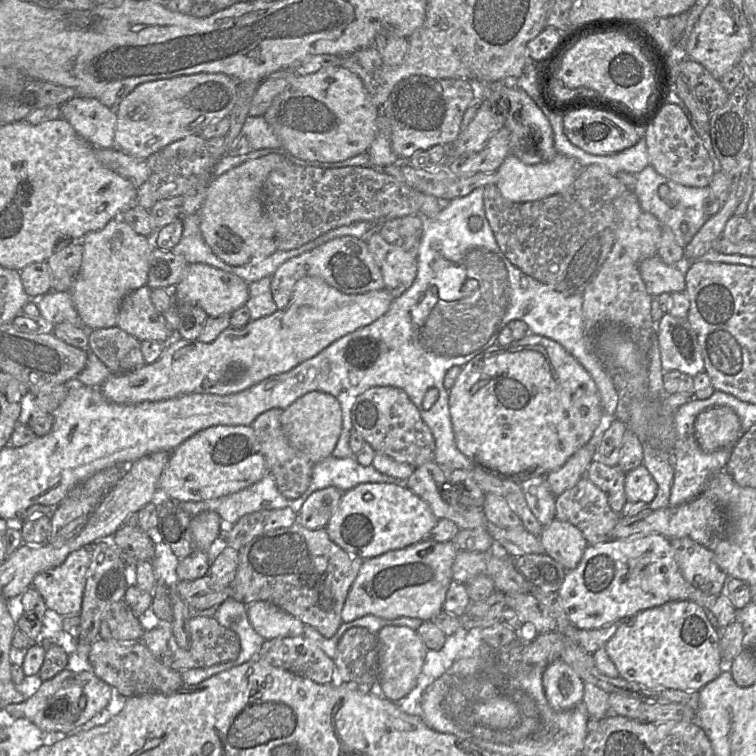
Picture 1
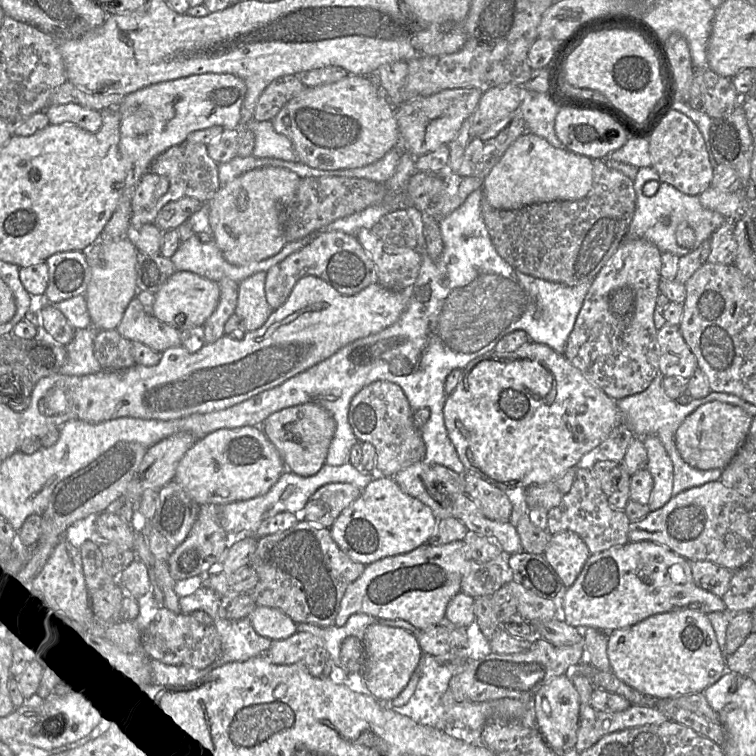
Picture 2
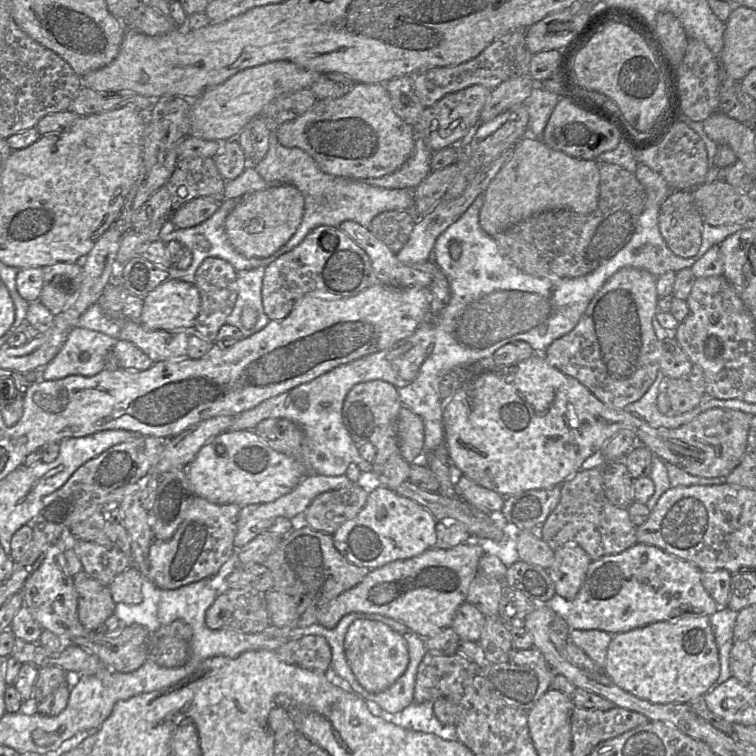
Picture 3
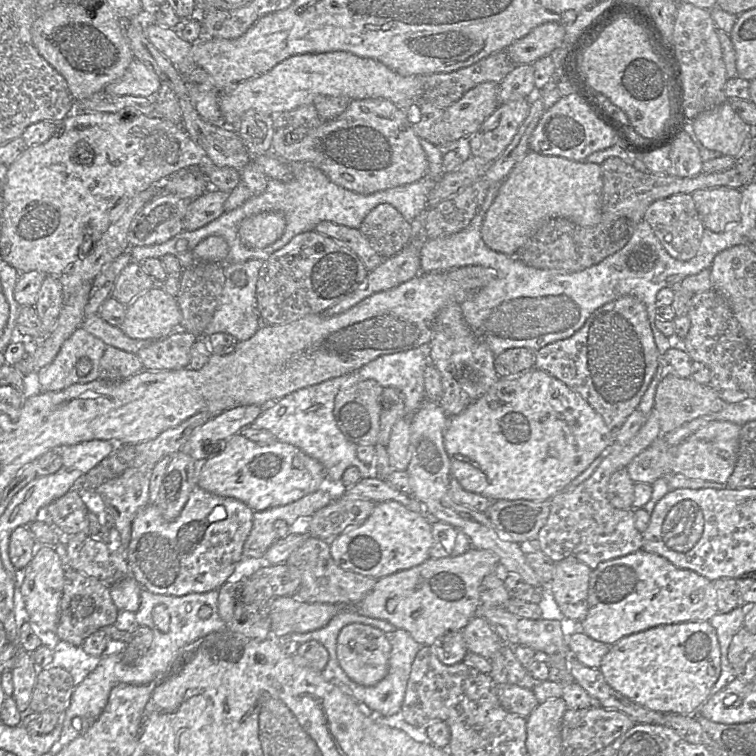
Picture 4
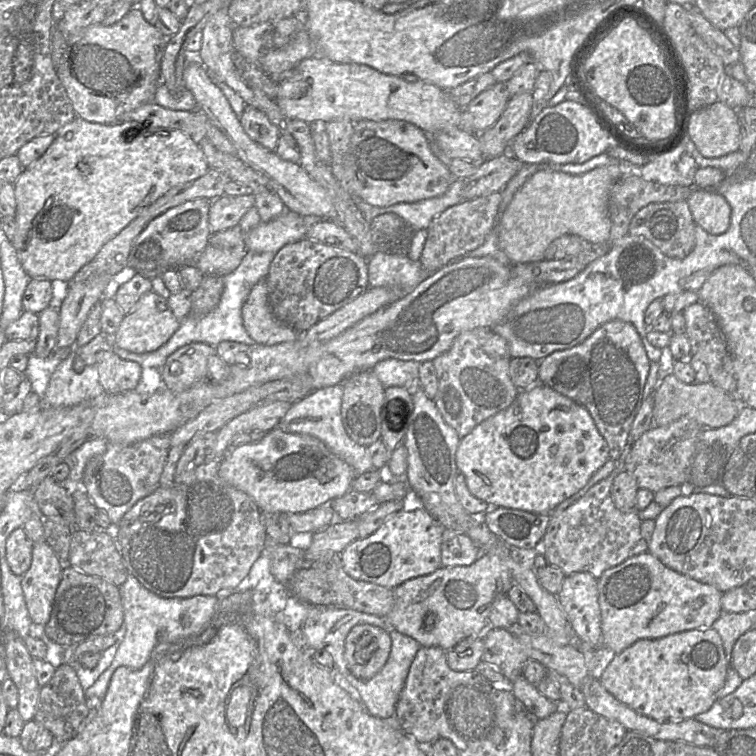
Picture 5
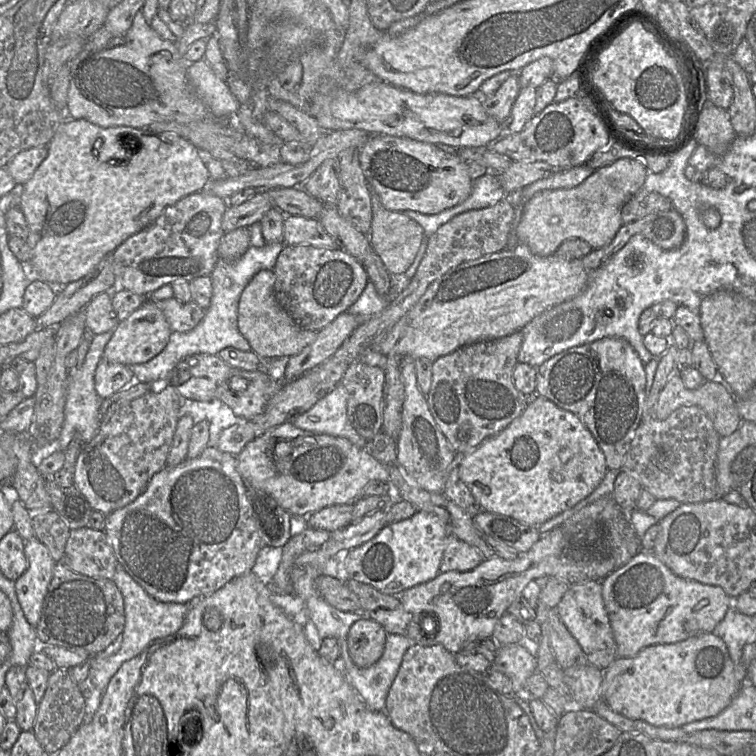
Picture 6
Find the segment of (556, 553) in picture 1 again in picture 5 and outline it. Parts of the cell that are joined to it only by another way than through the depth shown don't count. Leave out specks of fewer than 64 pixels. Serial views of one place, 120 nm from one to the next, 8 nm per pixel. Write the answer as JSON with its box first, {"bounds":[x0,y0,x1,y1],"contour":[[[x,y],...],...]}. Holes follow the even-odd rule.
{"bounds":[557,572,603,650],"contour":[[[582,572],[568,575],[557,598],[579,642],[594,650],[603,647],[597,579]]]}

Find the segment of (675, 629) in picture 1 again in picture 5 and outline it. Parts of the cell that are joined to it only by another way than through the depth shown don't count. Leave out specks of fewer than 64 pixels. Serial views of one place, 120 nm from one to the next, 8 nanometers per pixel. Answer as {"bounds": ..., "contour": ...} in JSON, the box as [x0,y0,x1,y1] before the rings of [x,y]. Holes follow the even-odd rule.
{"bounds":[598,628,727,722],"contour":[[[699,628],[680,633],[671,634],[659,639],[640,639],[619,654],[611,654],[598,671],[598,679],[602,686],[619,702],[633,709],[637,713],[659,722],[685,720],[694,718],[698,714],[708,711],[718,699],[718,692],[726,680],[727,660],[720,635],[712,628]]]}

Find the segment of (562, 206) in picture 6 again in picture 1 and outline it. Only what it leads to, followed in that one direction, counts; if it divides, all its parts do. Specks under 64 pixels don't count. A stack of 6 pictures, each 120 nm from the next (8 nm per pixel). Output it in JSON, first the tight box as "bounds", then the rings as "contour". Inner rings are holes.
{"bounds":[496,153,581,203],"contour":[[[558,153],[553,160],[539,164],[524,164],[509,154],[496,171],[496,182],[500,194],[508,201],[524,203],[540,200],[567,190],[574,182],[581,167],[576,161]]]}

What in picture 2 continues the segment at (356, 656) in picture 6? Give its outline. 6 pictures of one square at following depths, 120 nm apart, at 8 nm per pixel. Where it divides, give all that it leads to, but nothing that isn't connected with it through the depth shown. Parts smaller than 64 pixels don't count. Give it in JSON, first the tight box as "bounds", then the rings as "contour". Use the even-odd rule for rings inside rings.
{"bounds":[363,624,423,701],"contour":[[[371,624],[364,633],[365,661],[363,681],[377,700],[391,701],[407,685],[423,654],[418,637],[402,628]]]}

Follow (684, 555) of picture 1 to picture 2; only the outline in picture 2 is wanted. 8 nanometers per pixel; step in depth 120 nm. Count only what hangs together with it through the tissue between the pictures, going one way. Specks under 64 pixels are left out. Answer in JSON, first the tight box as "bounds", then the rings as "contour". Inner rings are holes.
{"bounds":[690,561,734,597],"contour":[[[692,561],[690,566],[697,587],[718,597],[726,593],[734,571],[709,561]]]}

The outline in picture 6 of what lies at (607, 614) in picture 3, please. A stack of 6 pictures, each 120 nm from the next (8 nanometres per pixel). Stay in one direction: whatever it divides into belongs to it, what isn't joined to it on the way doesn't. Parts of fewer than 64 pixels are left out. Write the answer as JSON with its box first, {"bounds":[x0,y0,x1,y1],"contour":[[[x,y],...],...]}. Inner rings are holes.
{"bounds":[601,550,734,658],"contour":[[[642,550],[601,584],[617,656],[621,658],[634,657],[648,646],[674,644],[696,634],[712,633],[734,600],[719,586],[675,575],[652,552]]]}

